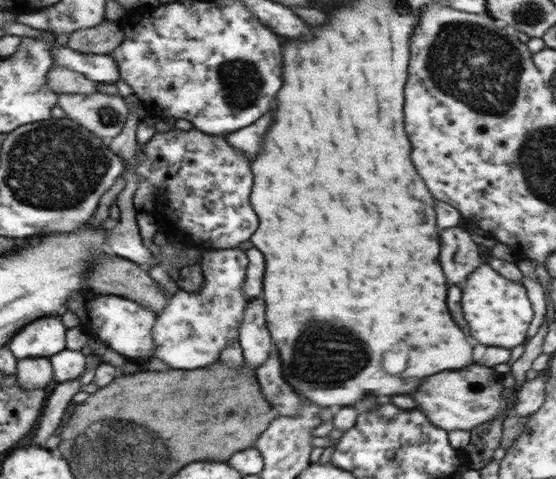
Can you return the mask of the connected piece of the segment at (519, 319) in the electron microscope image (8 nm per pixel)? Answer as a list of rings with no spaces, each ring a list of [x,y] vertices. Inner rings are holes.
[[[489,264],[477,267],[469,275],[469,281],[463,283],[459,303],[463,309],[463,317],[467,321],[469,335],[481,345],[511,349],[525,341],[525,335],[527,335],[525,331],[533,317],[529,301],[525,297],[525,289],[523,285],[517,285],[515,281],[501,277],[489,267]]]

